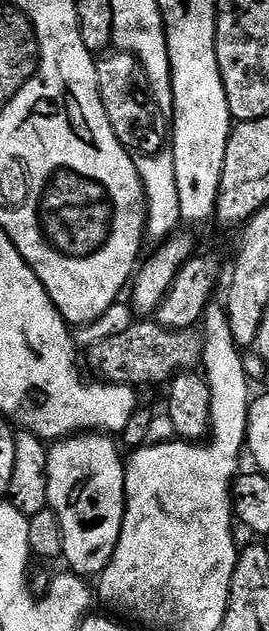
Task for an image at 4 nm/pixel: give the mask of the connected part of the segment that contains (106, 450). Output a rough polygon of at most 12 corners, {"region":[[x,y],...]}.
{"region":[[102,432],[48,450],[67,567],[101,575],[126,511],[125,461]]}

